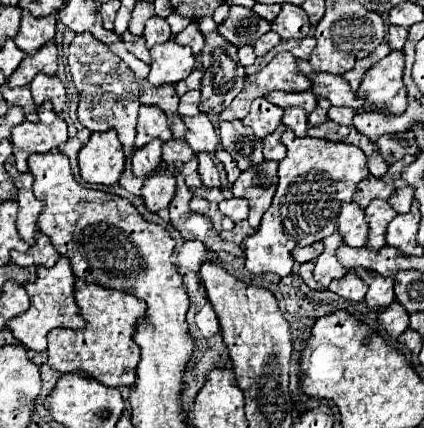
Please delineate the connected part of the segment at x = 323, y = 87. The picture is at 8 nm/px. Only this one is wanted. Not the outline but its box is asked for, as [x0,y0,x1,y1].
[298,59,368,111]

